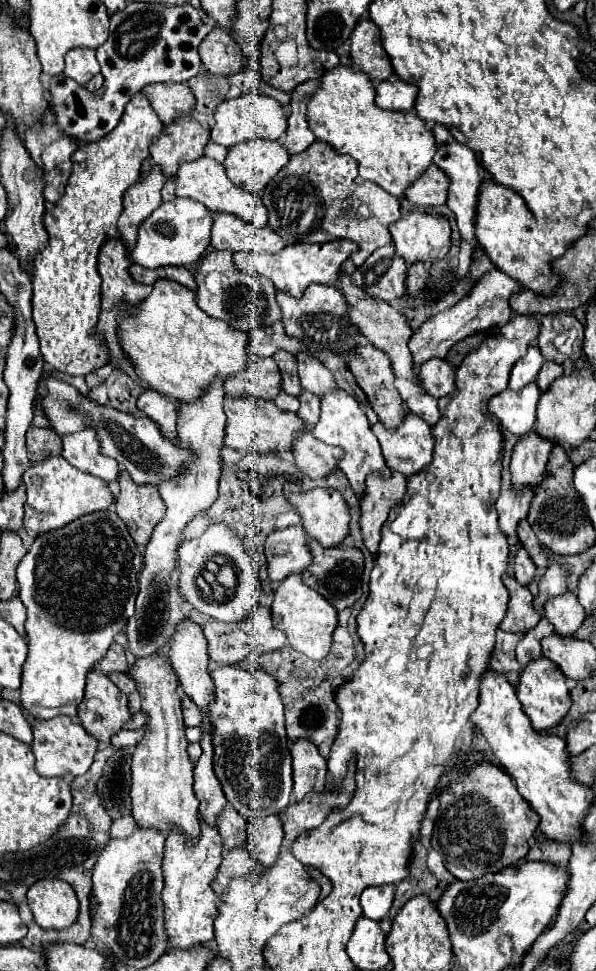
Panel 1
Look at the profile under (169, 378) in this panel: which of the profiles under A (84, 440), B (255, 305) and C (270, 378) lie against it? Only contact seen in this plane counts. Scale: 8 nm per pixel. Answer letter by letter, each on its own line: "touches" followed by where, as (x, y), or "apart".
A: apart
B: touches (217, 318)
C: touches (241, 370)

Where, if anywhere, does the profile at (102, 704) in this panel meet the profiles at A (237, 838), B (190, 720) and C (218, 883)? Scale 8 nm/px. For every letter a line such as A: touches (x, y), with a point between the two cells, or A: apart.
A: apart
B: apart
C: apart

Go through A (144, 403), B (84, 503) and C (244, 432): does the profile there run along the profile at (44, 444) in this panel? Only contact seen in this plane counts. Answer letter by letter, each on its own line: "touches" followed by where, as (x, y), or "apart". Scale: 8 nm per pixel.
A: apart
B: touches (46, 458)
C: apart

